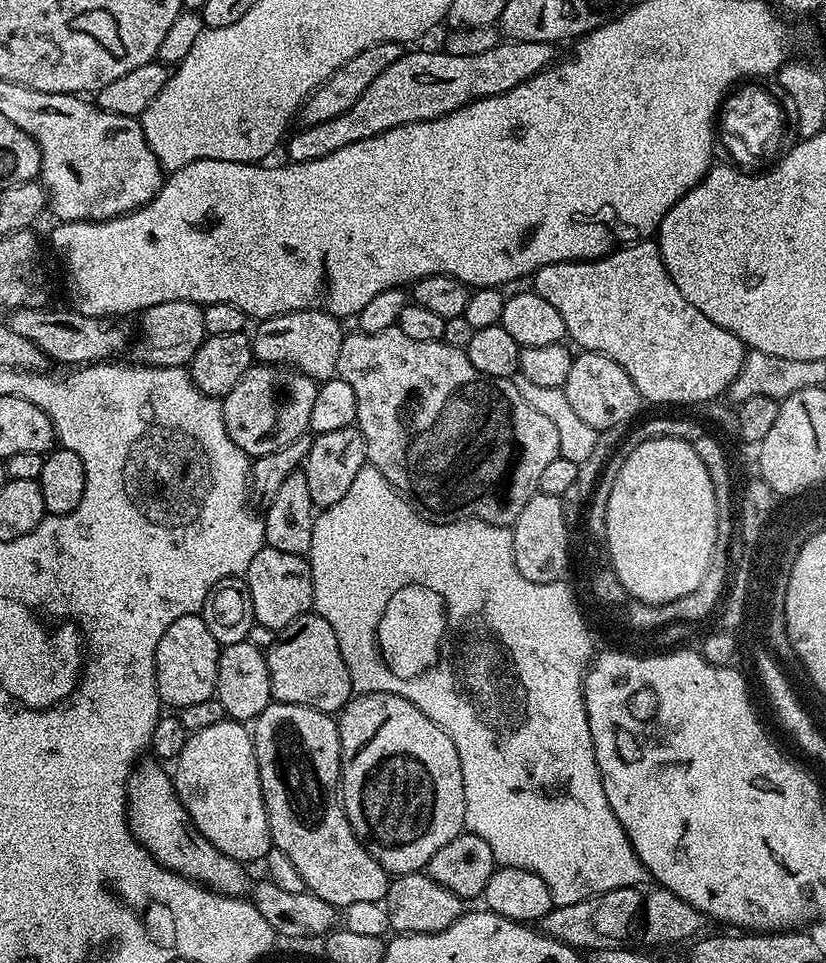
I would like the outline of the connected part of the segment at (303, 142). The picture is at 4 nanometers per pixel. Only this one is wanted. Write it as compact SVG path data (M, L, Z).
M521 40L501 42L492 50L469 57L456 57L445 50L405 51L398 62L394 62L394 66L386 66L386 70L382 70L382 74L378 74L378 78L366 86L362 98L358 98L350 110L338 114L338 118L301 127L301 132L293 131L286 140L287 159L297 164L310 162L314 158L326 158L326 154L334 154L334 150L350 146L350 142L362 142L403 124L426 122L445 116L472 100L506 94L506 90L514 90L514 86L526 82L553 63L552 51L553 45L546 42Z

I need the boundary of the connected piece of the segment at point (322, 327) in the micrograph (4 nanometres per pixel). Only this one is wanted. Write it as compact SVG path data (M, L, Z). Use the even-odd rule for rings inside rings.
M323 310L287 312L261 320L251 333L252 355L257 361L277 366L295 366L317 382L331 380L337 375L338 350L346 335L341 321Z

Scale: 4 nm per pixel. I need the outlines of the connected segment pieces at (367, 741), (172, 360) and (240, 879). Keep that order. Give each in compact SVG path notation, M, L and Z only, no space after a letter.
M366 692L353 695L352 699L340 709L338 723L340 726L340 801L344 804L346 818L354 830L354 834L364 843L364 849L390 874L405 876L408 872L427 869L430 858L434 858L434 854L438 850L442 850L442 846L446 846L446 842L450 842L450 838L459 836L461 832L465 831L464 779L462 778L462 766L458 762L458 750L454 750L454 742L448 737L446 730L442 730L442 726L430 722L430 718L426 718L426 714L422 714L422 710L418 710L418 706L414 706L414 702L389 692Z
M175 300L162 302L158 306L150 306L139 313L140 333L136 336L136 345L132 352L135 363L150 368L182 368L191 365L194 354L198 354L198 346L206 338L202 322L203 307L194 302Z
M144 758L128 779L128 828L134 838L164 868L220 892L224 896L247 897L248 872L241 861L219 852L192 824L186 806L176 793L176 785L163 763Z

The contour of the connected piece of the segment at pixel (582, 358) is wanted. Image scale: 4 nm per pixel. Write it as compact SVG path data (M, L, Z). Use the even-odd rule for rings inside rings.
M581 351L573 359L563 390L574 414L581 416L582 422L587 422L598 430L616 428L619 424L627 425L635 421L636 411L642 405L640 391L634 386L634 382L630 382L630 374L626 374L626 370L618 366L618 362L597 352Z

